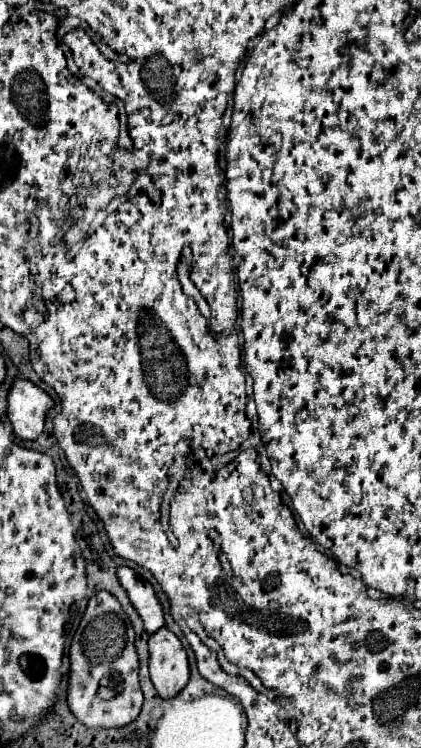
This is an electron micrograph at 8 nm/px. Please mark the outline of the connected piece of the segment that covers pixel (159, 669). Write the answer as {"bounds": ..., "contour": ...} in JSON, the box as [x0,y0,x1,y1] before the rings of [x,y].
{"bounds":[148,628,190,698],"contour":[[[160,628],[148,640],[150,678],[162,698],[174,698],[190,680],[188,654],[168,628]]]}

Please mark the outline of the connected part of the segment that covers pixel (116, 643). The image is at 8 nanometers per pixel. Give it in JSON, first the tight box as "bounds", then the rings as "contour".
{"bounds":[68,590,142,728],"contour":[[[102,590],[90,598],[70,646],[70,664],[68,704],[80,722],[92,728],[114,728],[136,720],[142,708],[142,688],[138,678],[134,628],[114,594]]]}

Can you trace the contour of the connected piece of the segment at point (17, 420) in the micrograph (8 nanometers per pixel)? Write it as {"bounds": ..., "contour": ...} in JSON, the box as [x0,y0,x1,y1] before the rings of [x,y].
{"bounds":[8,378,54,440],"contour":[[[16,378],[8,394],[10,422],[14,434],[22,440],[36,440],[44,432],[46,416],[54,408],[54,400],[26,378]]]}

